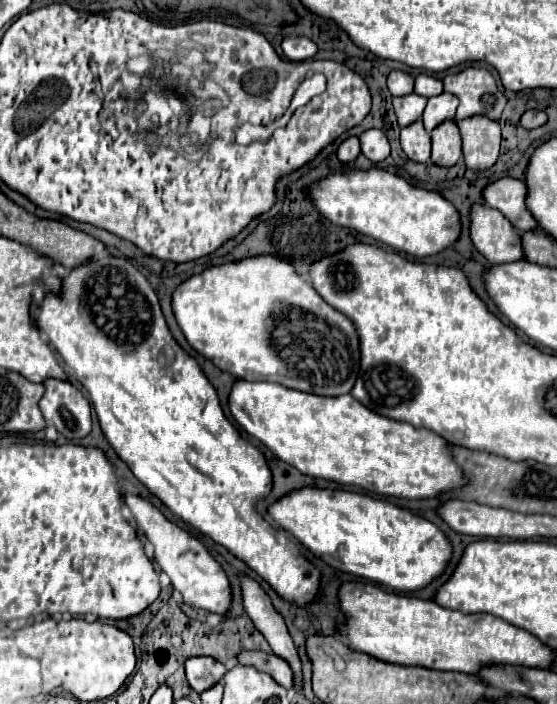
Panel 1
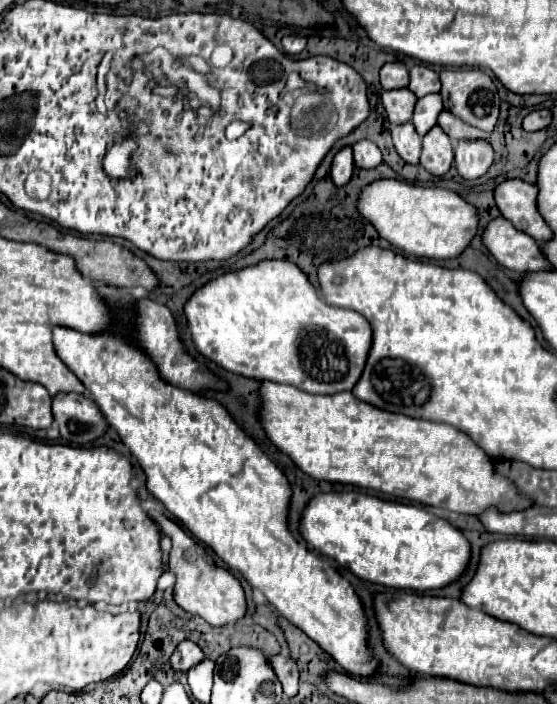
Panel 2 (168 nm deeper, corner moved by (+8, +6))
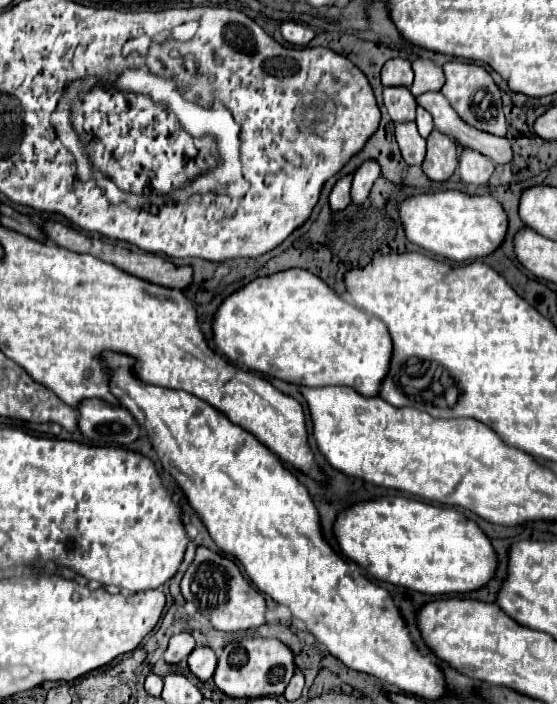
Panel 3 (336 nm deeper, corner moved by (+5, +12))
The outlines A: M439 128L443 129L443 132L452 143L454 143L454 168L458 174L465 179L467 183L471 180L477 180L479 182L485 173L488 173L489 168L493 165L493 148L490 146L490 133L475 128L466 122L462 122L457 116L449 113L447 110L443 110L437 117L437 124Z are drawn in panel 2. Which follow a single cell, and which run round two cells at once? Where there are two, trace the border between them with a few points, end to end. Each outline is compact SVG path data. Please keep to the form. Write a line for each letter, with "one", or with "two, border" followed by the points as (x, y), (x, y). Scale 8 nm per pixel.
A: two, border (489, 143), (483, 140), (460, 139), (455, 144)

